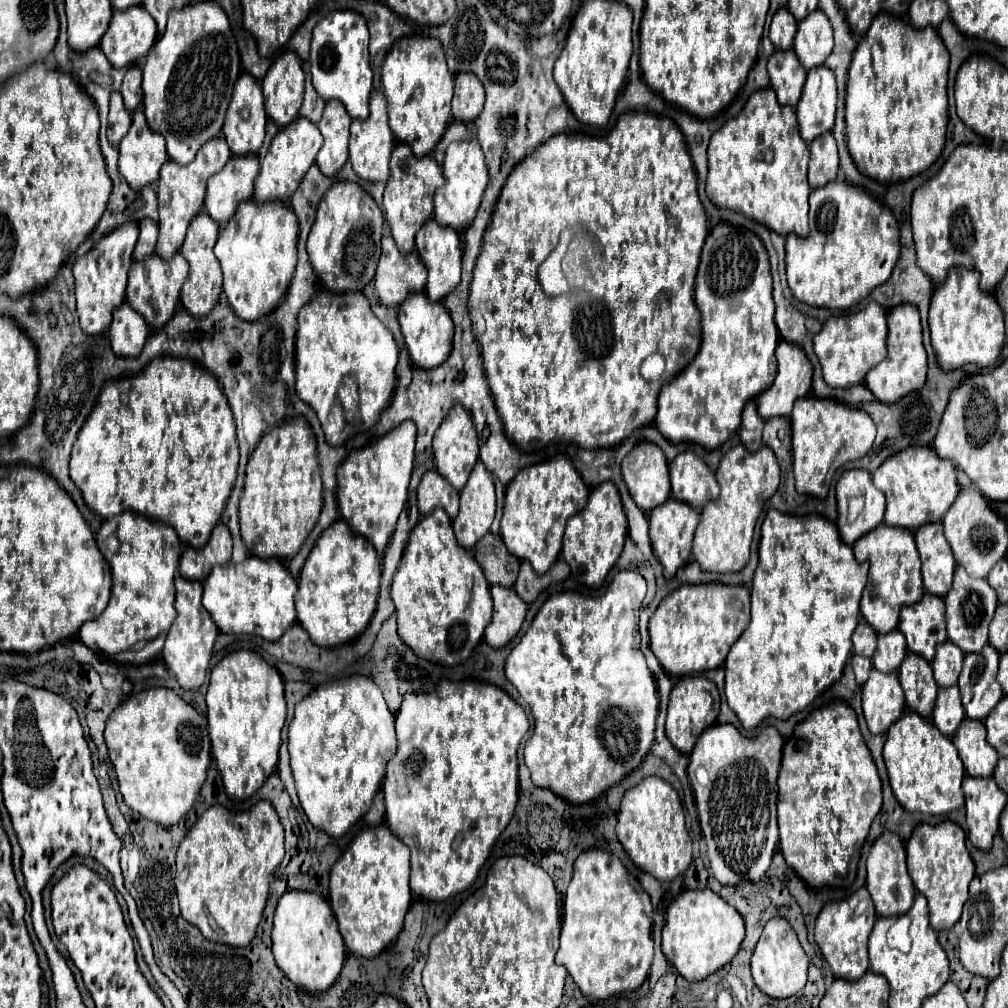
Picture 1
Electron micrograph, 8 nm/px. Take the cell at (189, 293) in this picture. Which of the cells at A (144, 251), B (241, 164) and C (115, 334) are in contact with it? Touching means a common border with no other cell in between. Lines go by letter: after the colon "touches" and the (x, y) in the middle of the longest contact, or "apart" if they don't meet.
A: apart
B: touches (212, 218)
C: apart

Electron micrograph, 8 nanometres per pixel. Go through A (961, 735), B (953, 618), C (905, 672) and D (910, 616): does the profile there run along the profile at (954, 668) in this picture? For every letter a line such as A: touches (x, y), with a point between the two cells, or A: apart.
A: apart
B: touches (957, 646)
C: touches (933, 675)
D: touches (936, 650)

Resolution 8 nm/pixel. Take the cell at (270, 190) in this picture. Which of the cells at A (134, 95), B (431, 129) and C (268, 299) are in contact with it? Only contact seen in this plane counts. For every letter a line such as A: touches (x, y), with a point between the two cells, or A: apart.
A: apart
B: apart
C: touches (269, 201)

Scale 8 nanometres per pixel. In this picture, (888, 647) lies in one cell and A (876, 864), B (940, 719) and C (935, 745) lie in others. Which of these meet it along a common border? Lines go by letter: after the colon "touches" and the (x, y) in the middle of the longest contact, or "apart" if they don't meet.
A: apart
B: apart
C: apart

